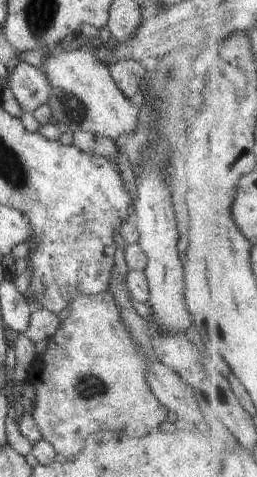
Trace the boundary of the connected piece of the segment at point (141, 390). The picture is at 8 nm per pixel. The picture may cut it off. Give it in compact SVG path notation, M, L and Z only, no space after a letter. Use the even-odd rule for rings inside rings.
M104 292L99 295L86 295L84 293L77 293L73 295L70 305L70 314L68 318L64 320L61 327L48 339L47 350L44 355L37 355L36 359L32 362L28 378L26 382L32 384L35 388L36 401L34 404L34 410L31 413L35 424L42 435L42 438L50 443L54 450L62 456L76 456L78 453L82 452L82 449L86 444L86 437L97 433L98 430L104 431L117 431L120 434L127 434L128 436L140 437L142 434L147 435L150 431L154 431L161 422L167 420L167 408L165 406L160 406L156 397L151 393L144 380L145 370L147 367L147 359L141 354L137 345L133 343L130 333L126 330L123 322L121 321L121 316L119 310L117 309L117 304L114 302L113 296ZM92 406L92 418L86 418L86 410L90 410Z

